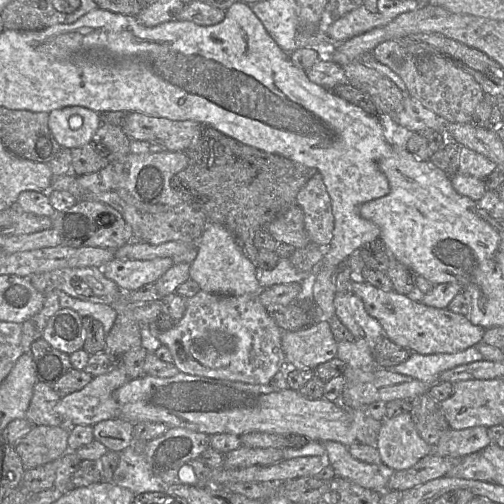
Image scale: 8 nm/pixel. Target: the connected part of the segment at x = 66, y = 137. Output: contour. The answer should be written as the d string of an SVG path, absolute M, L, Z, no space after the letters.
M68 106L51 111L48 125L61 147L77 148L93 141L100 114L82 106Z

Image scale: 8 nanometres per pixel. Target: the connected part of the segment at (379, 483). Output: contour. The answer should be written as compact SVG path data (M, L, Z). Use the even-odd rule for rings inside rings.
M324 442L325 460L334 469L338 477L352 481L361 487L375 490L387 490L387 484L394 470L381 464L369 464L355 459L349 448L339 442Z

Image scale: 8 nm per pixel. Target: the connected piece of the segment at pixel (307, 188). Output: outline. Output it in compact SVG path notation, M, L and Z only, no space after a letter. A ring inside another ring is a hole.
M320 173L314 174L296 197L304 213L305 231L311 241L324 249L333 238L334 217L331 198Z

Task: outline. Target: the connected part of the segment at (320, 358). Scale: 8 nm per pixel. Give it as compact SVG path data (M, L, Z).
M318 319L311 325L296 331L283 331L282 348L286 357L286 367L314 370L320 363L337 355L337 341L325 319Z

